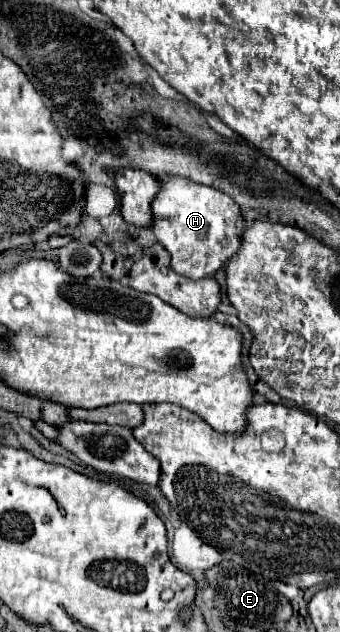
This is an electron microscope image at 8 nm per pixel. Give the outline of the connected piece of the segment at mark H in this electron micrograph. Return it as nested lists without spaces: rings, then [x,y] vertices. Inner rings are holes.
[[[171,176],[161,180],[161,192],[153,200],[155,224],[151,226],[157,242],[171,254],[171,266],[177,274],[199,280],[215,276],[215,272],[241,248],[245,220],[239,206],[225,192],[193,182],[189,178]]]

